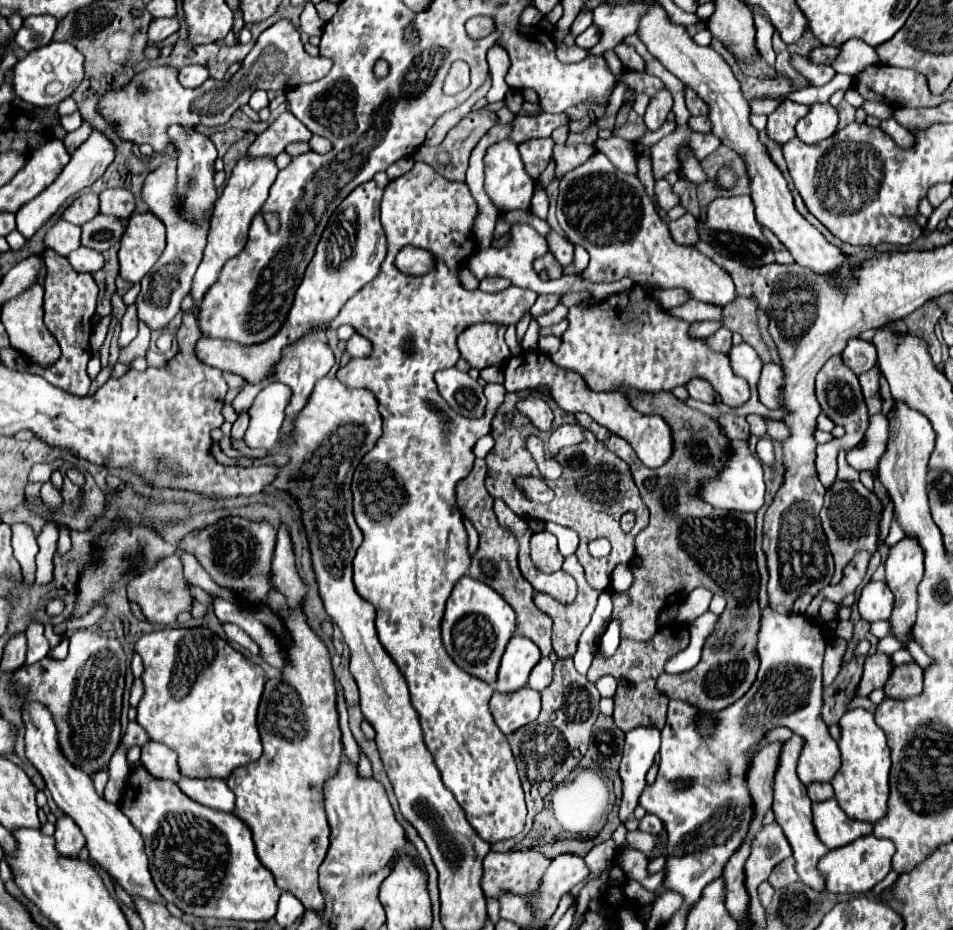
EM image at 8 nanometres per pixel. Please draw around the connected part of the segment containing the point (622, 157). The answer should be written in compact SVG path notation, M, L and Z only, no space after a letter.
M619 136L611 138L598 138L595 148L613 162L613 166L625 174L637 174L637 160L635 160L635 146L631 142L625 142Z

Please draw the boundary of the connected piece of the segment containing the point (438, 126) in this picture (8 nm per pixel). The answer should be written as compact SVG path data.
M490 74L485 83L474 92L469 99L457 108L445 112L434 123L434 125L428 130L425 144L429 146L436 146L440 144L447 132L455 126L462 118L464 118L471 110L473 105L481 98L485 97L491 87Z

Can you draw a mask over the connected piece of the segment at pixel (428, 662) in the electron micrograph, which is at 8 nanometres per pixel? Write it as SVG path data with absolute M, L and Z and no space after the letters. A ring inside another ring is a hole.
M415 162L415 166L399 176L397 180L391 180L387 186L385 186L385 192L383 192L383 200L381 200L381 224L383 224L383 230L385 230L385 236L387 236L387 256L385 256L385 262L381 264L381 270L377 274L377 278L373 278L373 282L367 282L353 298L349 298L349 302L341 308L341 314L337 318L333 318L333 322L329 326L339 326L339 324L351 324L361 336L365 336L371 344L373 344L373 352L369 358L359 358L359 360L349 360L349 364L345 364L343 368L337 370L337 378L349 386L349 388L365 388L365 390L371 390L373 396L377 398L379 402L379 414L383 416L383 436L381 440L377 442L377 446L365 454L363 458L363 466L357 466L355 470L355 476L353 476L353 516L355 516L355 522L357 526L361 528L365 540L363 544L359 546L355 558L353 558L353 582L355 582L355 588L359 592L359 596L363 596L367 602L371 602L377 610L377 618L375 618L375 626L377 626L377 636L383 644L383 648L387 650L387 654L393 658L393 662L399 666L401 674L405 676L407 680L407 686L409 686L409 692L411 692L411 704L413 708L417 710L419 714L419 720L421 720L421 728L423 728L423 738L425 738L425 744L427 744L427 750L433 754L433 760L441 772L441 778L443 778L443 784L447 790L453 792L455 800L459 802L459 806L465 810L467 814L467 820L469 824L475 828L475 832L495 844L495 842L501 842L501 840L509 840L513 838L509 834L509 828L513 826L515 828L515 836L523 830L525 826L525 816L527 816L527 804L525 804L525 794L523 794L523 788L521 788L521 780L519 780L519 774L517 774L517 766L515 766L515 758L511 754L511 748L509 748L509 742L505 738L505 734L495 726L493 722L493 716L489 712L489 698L491 698L491 686L487 682L481 682L479 678L463 672L451 658L449 654L445 652L443 648L443 642L441 642L441 632L439 632L439 624L441 624L441 618L443 618L443 610L445 610L445 602L455 586L455 582L467 574L469 570L469 564L471 564L471 558L469 558L469 552L467 552L467 532L465 532L465 526L463 526L463 518L461 518L461 512L457 510L457 504L455 504L455 484L459 480L463 480L471 468L473 468L473 444L489 434L491 430L491 420L497 412L497 408L501 406L503 402L503 396L505 396L505 388L503 384L492 384L488 383L484 387L484 394L487 398L487 405L485 409L485 414L479 418L479 420L469 420L469 418L463 418L461 414L453 412L447 402L441 398L441 394L437 392L437 384L433 380L433 374L437 370L443 370L443 368L451 368L455 366L455 362L459 360L459 348L457 348L457 336L473 326L473 324L481 324L481 322L497 322L501 326L515 326L521 322L521 318L531 310L533 302L537 300L537 294L531 292L531 290L517 288L515 285L511 285L507 290L503 292L497 292L493 294L488 294L487 292L481 292L481 290L465 290L457 278L457 266L467 260L467 256L471 256L475 252L475 242L473 242L473 220L477 216L477 204L467 188L467 184L461 184L461 182L449 182L445 178L441 178L429 164L425 162ZM403 246L417 246L417 248L425 248L429 252L433 252L437 256L437 266L433 272L429 274L423 274L423 276L405 276L401 274L397 268L395 268L395 254L403 248Z

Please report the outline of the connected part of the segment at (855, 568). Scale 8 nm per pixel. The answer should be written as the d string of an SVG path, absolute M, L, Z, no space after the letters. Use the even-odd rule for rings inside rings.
M863 550L856 554L853 558L853 562L843 570L841 582L836 586L827 586L823 592L819 592L807 607L805 615L808 617L817 616L824 599L839 603L847 595L853 594L855 588L863 582L863 576L866 574L870 558L871 554Z

